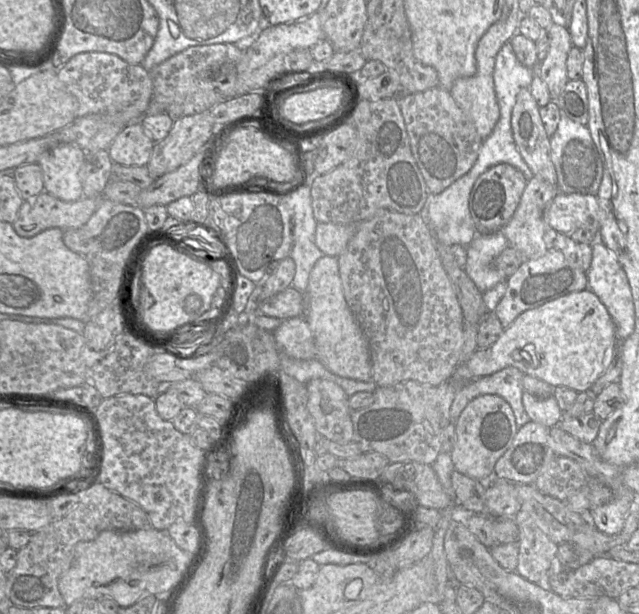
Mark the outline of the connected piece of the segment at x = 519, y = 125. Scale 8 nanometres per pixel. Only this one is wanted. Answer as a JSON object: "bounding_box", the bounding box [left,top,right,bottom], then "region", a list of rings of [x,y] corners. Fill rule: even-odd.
{"bounding_box":[512,88,557,185],"region":[[[522,88],[512,110],[512,133],[517,149],[534,176],[557,185],[557,174],[551,160],[550,137],[544,128],[539,108],[530,89]]]}

